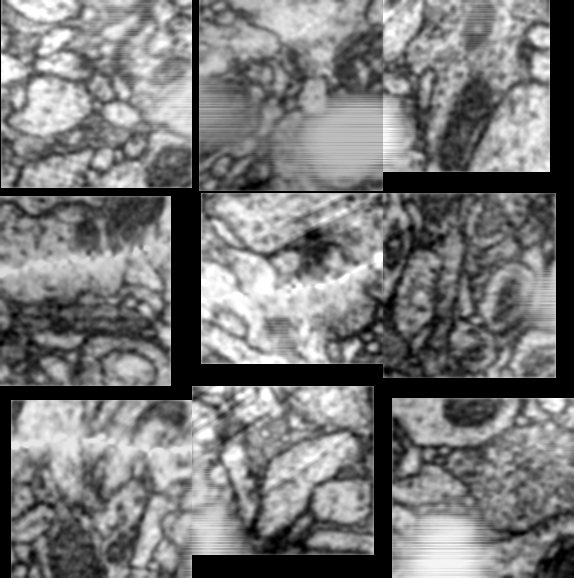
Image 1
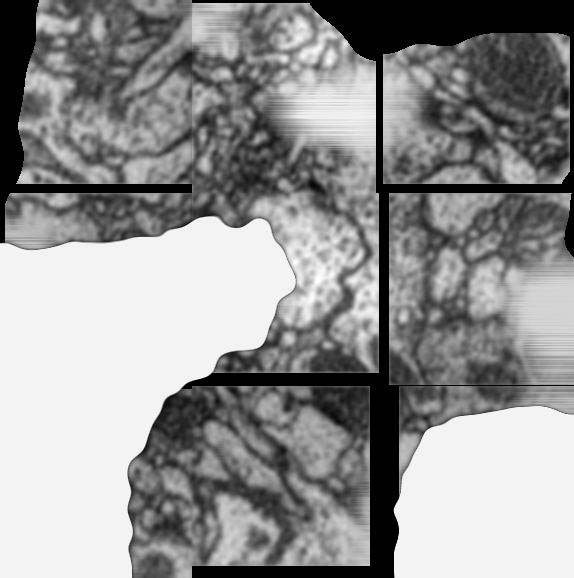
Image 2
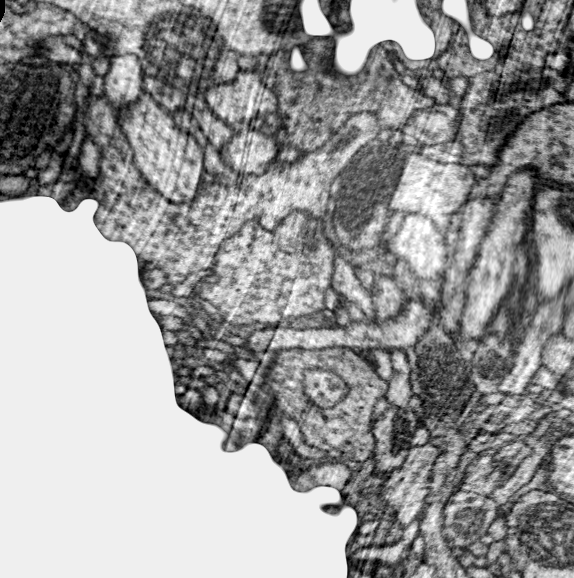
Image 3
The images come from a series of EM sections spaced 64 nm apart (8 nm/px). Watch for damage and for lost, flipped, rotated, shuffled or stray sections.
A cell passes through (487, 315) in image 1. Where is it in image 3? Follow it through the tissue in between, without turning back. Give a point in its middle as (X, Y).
(517, 451)

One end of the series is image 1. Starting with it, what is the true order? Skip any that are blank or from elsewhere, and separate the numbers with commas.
1, 3, 2

